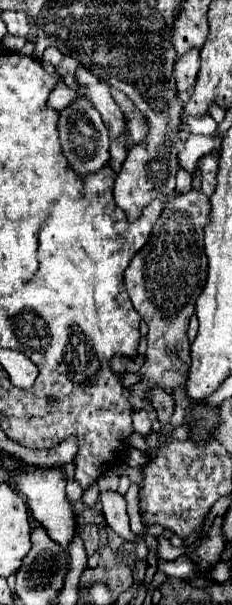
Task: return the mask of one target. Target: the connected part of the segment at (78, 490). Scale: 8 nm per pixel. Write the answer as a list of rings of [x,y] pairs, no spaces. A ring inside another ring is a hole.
[[[67,473],[67,497],[69,497],[69,501],[81,501],[83,499],[83,491],[85,489],[75,483],[73,475]]]

